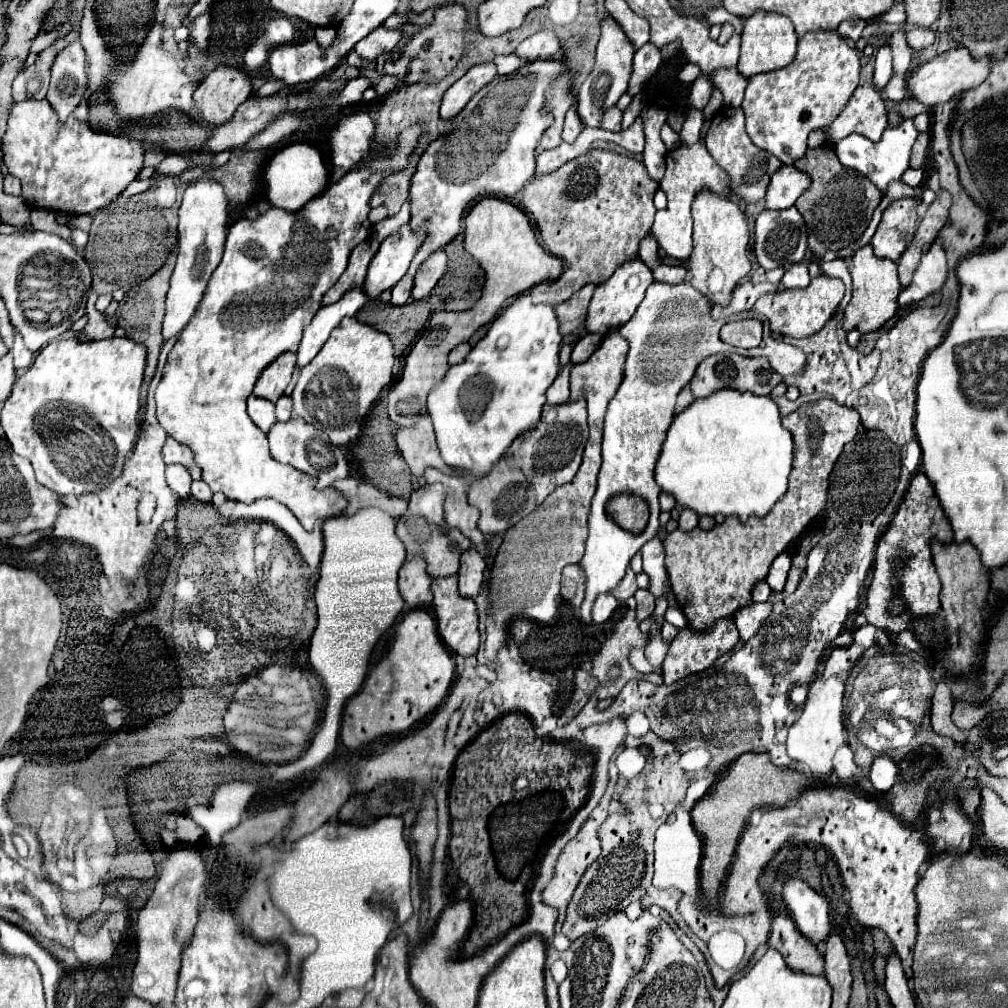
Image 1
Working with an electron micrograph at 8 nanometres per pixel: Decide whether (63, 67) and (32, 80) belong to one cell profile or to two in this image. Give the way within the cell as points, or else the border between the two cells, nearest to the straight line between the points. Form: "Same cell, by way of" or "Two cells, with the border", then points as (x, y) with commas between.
Two cells, with the border (46, 98), (48, 88), (50, 87), (51, 67), (56, 61), (56, 54), (64, 46), (78, 42)

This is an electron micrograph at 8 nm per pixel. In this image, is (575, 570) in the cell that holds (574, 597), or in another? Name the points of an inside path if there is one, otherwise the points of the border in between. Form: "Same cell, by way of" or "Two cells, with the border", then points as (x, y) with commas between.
Same cell, by way of (579, 594)

